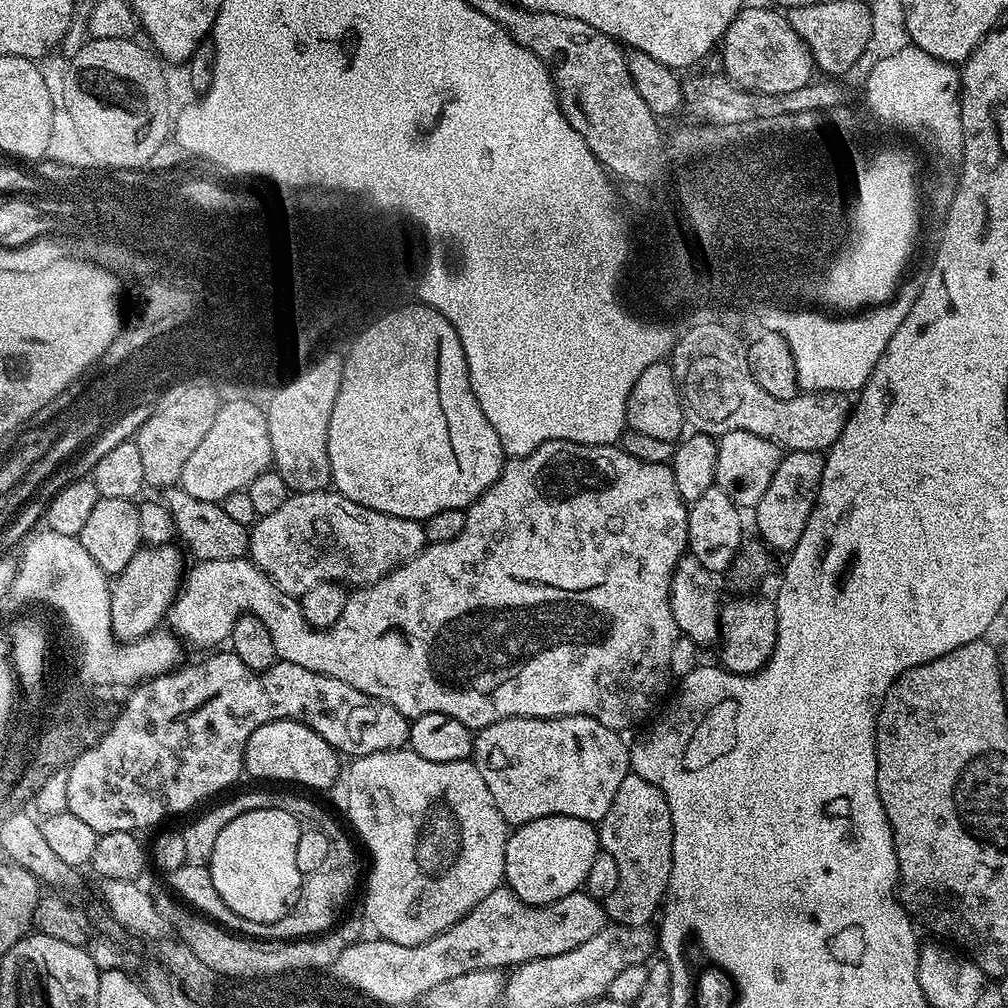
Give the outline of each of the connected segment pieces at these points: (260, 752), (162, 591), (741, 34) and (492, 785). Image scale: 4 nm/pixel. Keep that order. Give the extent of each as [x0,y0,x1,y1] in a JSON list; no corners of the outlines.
[[244,720,341,788],[110,542,186,641],[722,6,814,96],[472,716,630,826]]

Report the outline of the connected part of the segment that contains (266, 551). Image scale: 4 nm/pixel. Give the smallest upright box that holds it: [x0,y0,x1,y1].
[247,490,426,597]

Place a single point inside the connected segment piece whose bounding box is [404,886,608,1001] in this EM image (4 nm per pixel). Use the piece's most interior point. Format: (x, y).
(502, 931)

